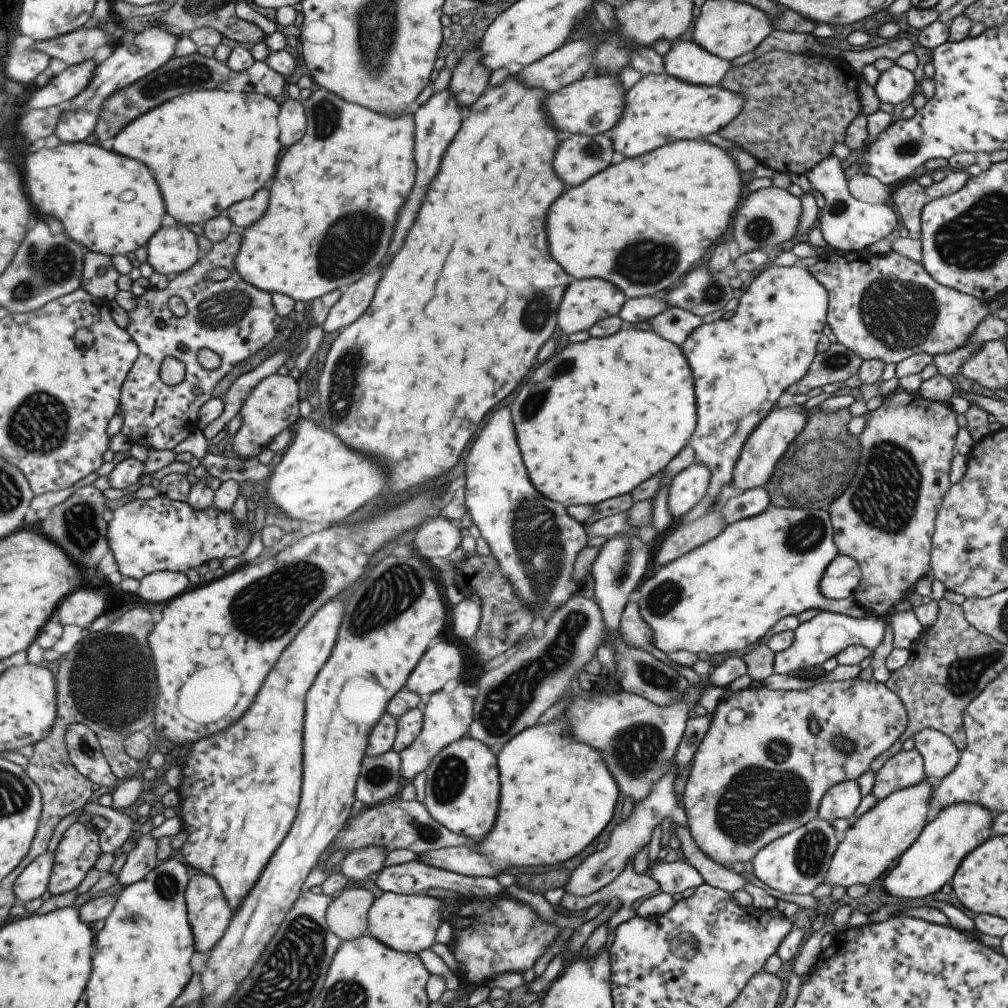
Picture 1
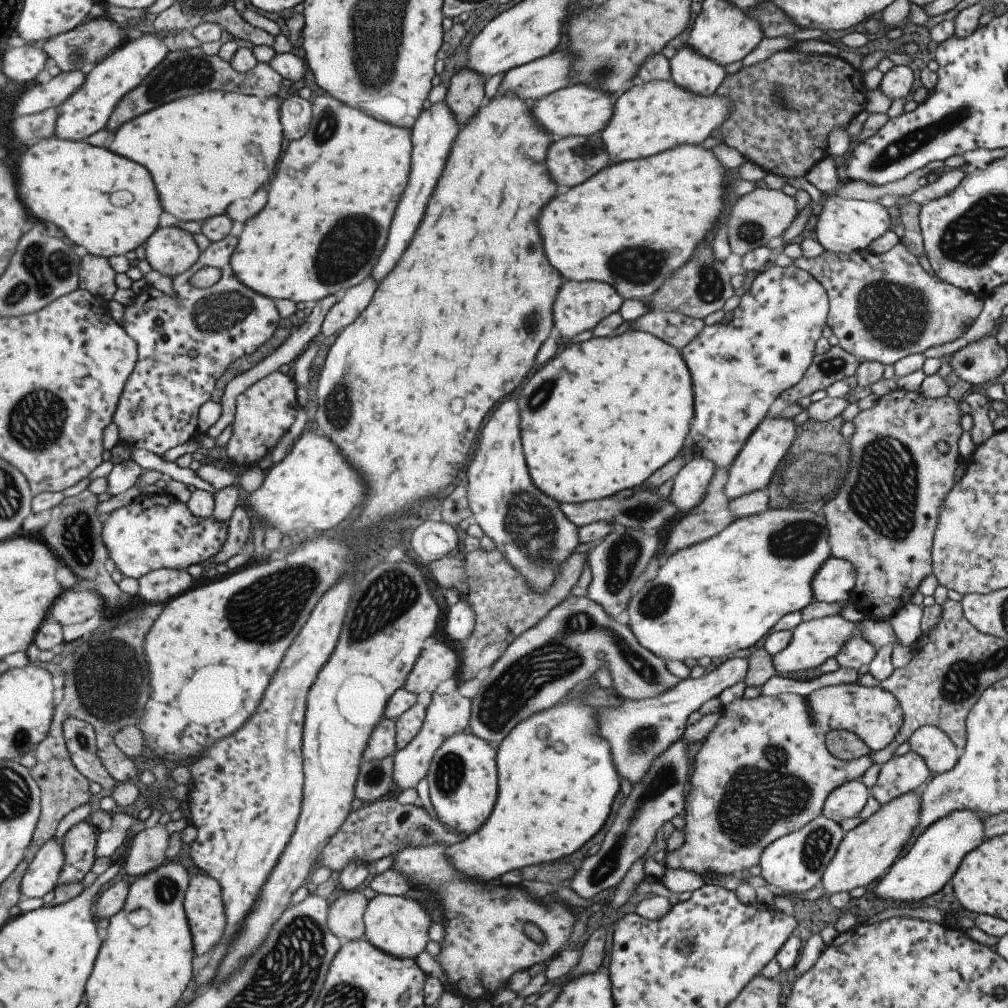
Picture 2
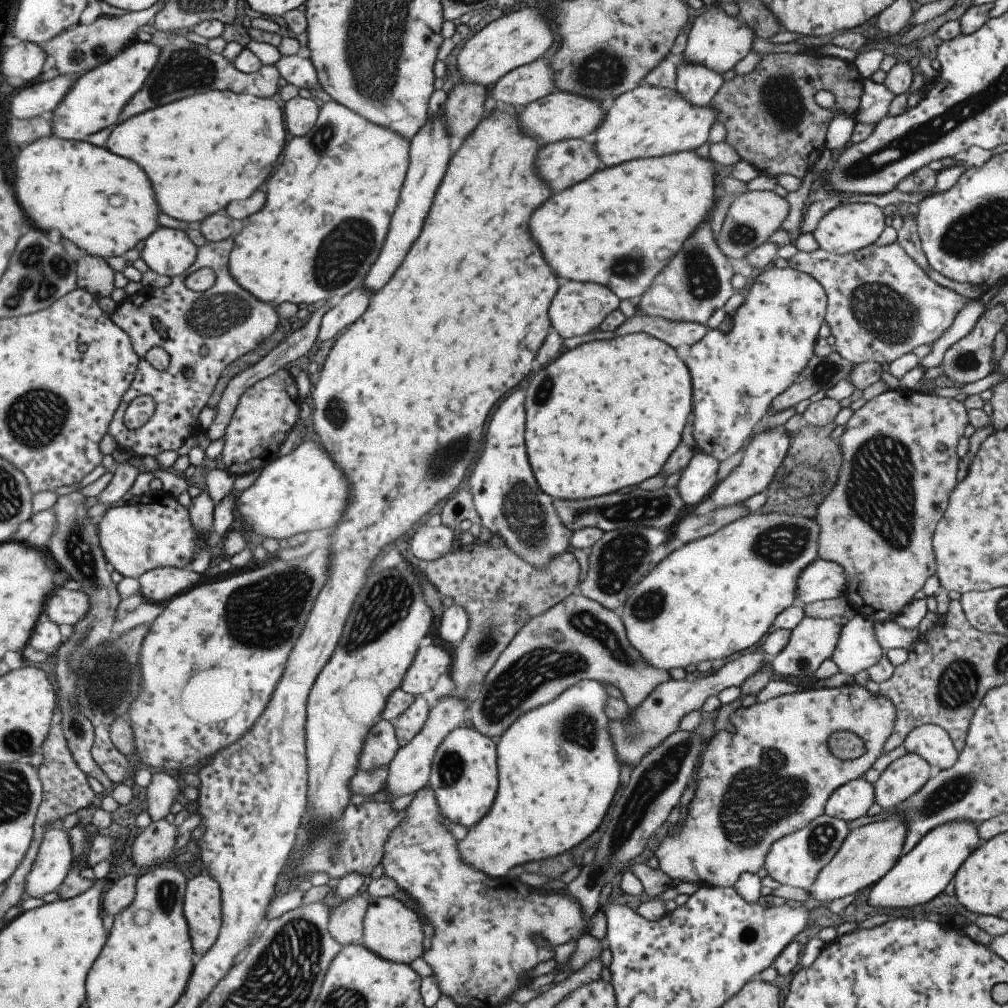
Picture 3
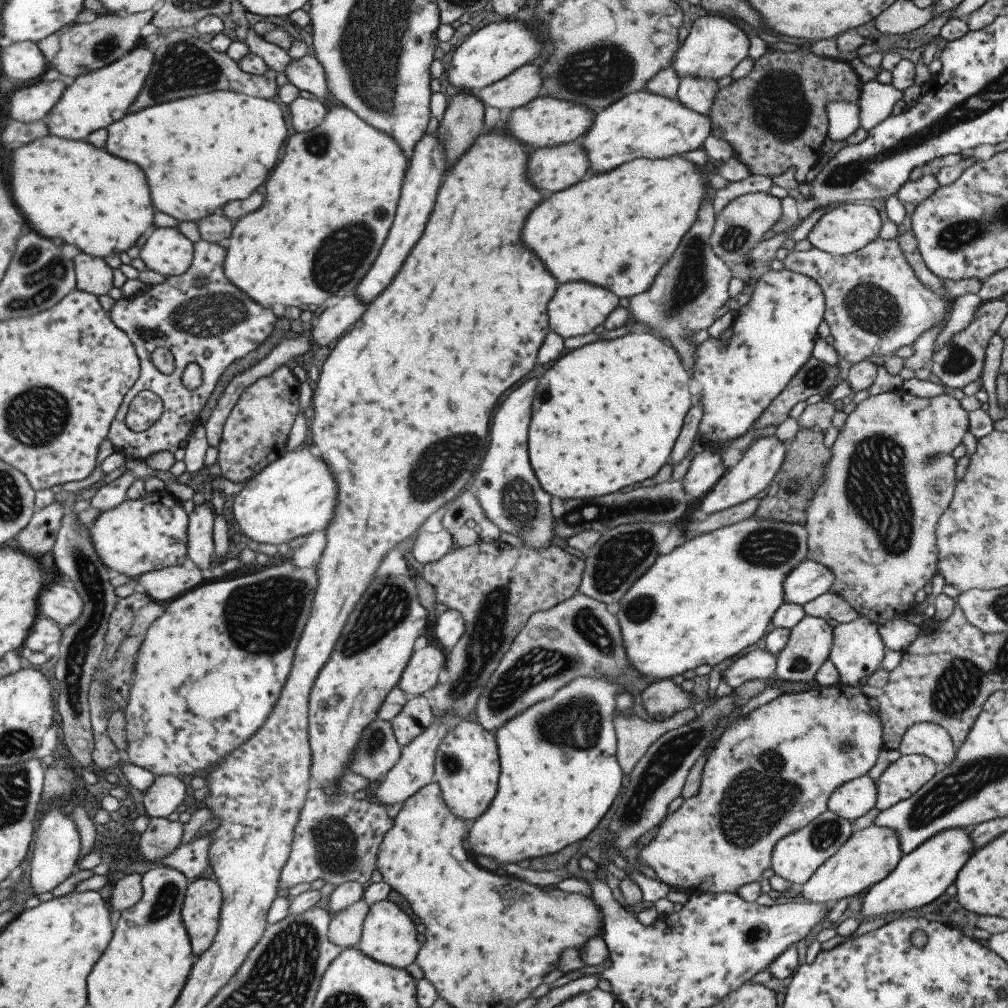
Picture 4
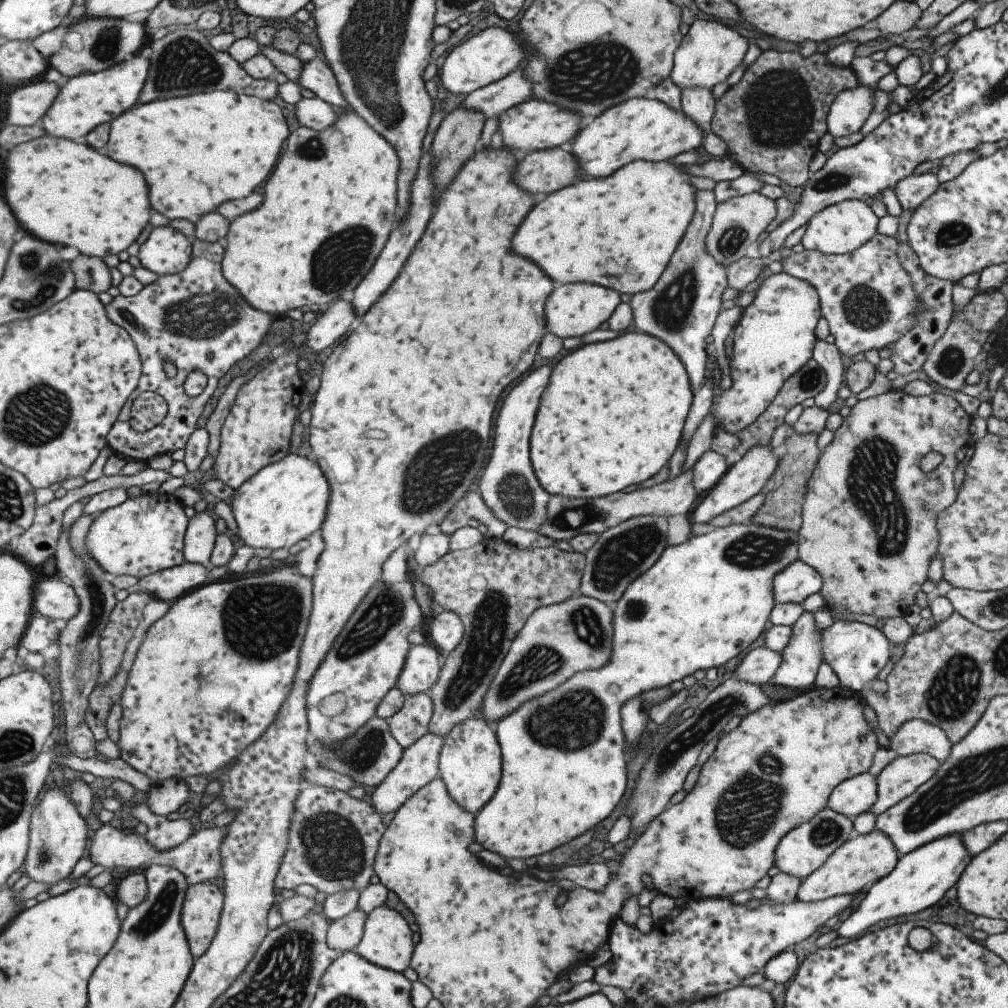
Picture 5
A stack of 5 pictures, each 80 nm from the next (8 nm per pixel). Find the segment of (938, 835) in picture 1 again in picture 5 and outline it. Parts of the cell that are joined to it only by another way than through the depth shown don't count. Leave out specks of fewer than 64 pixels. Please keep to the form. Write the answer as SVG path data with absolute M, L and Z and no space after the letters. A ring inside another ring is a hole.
M960 835L940 836L897 859L893 870L868 886L856 910L839 924L836 932L843 938L855 938L869 926L889 918L909 916L933 906L957 882L970 861Z

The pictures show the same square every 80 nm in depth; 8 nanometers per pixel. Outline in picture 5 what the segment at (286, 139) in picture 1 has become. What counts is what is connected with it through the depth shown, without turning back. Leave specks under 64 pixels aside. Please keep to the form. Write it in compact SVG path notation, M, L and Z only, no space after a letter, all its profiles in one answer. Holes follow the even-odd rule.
M302 98L294 104L295 118L301 127L313 130L327 128L337 116L337 111L325 101L313 98Z

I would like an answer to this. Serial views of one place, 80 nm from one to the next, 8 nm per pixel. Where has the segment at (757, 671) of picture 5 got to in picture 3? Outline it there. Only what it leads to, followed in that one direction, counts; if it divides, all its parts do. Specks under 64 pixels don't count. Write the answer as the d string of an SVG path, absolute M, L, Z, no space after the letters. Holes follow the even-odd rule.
M761 652L740 656L736 660L729 660L718 670L712 670L692 682L685 679L665 681L656 686L642 701L638 707L629 709L625 720L608 720L606 731L614 746L617 762L621 767L632 768L639 764L651 749L654 749L666 736L679 730L679 720L691 710L700 710L701 705L709 696L717 695L723 688L739 686L753 671L764 667L766 654Z

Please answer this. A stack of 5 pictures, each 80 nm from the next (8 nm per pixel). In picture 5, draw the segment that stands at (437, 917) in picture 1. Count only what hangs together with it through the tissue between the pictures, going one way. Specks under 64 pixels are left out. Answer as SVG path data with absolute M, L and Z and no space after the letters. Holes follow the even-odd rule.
M383 904L366 914L361 938L353 952L387 970L402 972L410 964L415 940L416 937L409 931L409 925L403 917Z

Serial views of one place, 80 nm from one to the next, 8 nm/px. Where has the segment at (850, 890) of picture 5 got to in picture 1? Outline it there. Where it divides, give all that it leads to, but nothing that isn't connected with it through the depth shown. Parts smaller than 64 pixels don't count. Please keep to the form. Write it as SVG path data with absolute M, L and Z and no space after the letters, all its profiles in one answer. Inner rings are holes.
M923 778L913 786L896 790L884 799L876 800L873 807L850 824L843 840L836 844L824 882L832 888L839 885L845 889L855 884L868 886L873 880L879 883L893 867L893 860L897 860L915 842L925 826L933 785L934 781Z

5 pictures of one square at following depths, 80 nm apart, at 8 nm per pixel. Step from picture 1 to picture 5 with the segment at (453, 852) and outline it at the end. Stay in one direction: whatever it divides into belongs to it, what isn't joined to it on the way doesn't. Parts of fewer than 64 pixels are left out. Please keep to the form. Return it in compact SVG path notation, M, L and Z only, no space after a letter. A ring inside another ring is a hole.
M747 522L741 524L727 525L726 527L717 527L711 532L700 534L696 537L690 537L683 544L677 546L666 546L659 558L637 578L631 581L631 584L623 591L623 594L616 600L616 606L612 610L612 629L610 654L611 662L605 664L603 668L595 672L579 672L573 674L567 682L557 686L555 690L533 698L525 702L521 708L517 708L506 717L500 718L493 726L501 755L501 776L498 780L494 795L489 799L485 806L481 807L474 816L473 830L474 842L477 842L481 848L495 852L505 860L508 858L521 858L532 861L533 858L543 853L552 851L584 832L593 830L598 822L607 818L621 796L625 792L625 754L622 746L624 743L624 734L620 725L620 706L626 700L638 697L640 692L651 691L657 687L667 687L674 680L681 680L684 676L692 675L695 670L707 670L711 667L718 667L725 664L731 658L739 657L741 652L745 652L753 640L763 632L765 622L768 621L769 613L776 603L774 599L772 580L777 573L780 573L786 566L798 559L798 534L795 531L787 529L777 529L760 525L759 523Z

